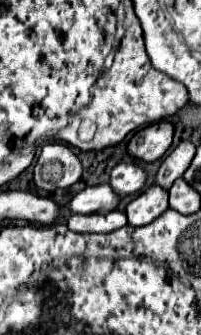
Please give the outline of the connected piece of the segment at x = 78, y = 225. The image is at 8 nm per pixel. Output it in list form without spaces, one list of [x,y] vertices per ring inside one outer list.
[[[113,210],[109,214],[73,214],[67,226],[75,232],[113,232],[127,224],[125,212]]]

